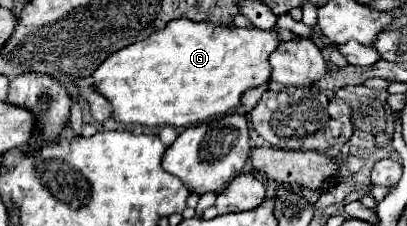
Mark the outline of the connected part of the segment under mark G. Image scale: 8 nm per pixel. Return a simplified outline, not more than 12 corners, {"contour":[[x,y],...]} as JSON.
{"contour":[[174,19],[94,73],[114,119],[188,127],[270,83],[274,29]]}

